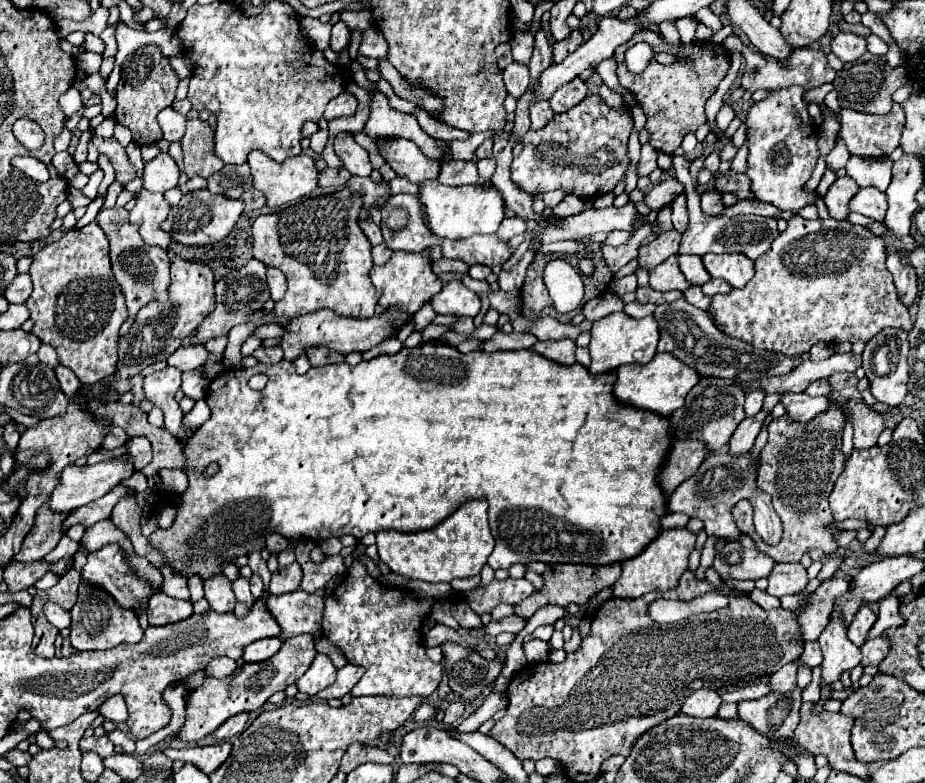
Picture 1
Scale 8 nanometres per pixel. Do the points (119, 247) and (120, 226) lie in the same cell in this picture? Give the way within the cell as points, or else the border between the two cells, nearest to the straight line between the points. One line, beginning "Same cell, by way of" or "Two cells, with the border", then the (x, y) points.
Same cell, by way of (114, 233)

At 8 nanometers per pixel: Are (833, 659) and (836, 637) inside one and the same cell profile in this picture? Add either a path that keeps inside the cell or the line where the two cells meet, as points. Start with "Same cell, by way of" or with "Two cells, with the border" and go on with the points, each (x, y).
Same cell, by way of (835, 648)

